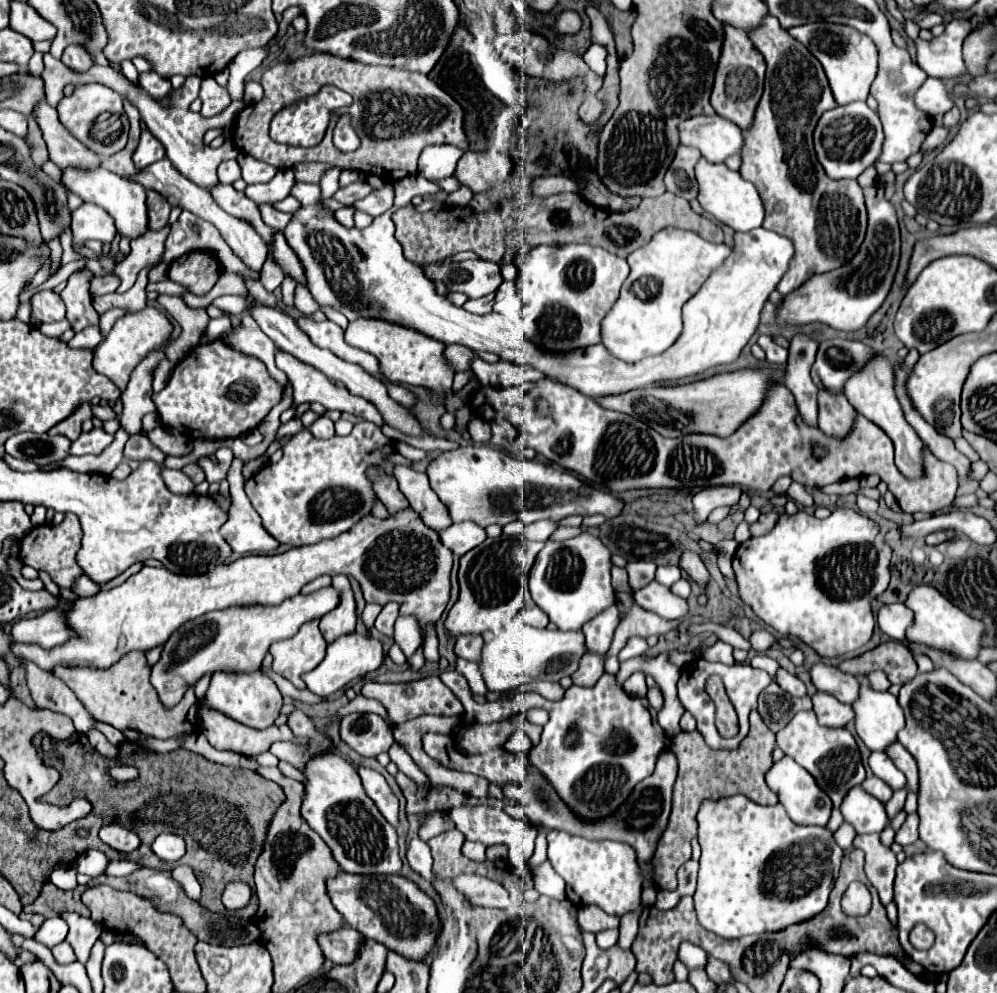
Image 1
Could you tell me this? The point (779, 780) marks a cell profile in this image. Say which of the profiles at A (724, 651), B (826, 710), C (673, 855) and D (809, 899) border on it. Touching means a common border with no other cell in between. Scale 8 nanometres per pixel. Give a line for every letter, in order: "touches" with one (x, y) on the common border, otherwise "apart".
A: apart
B: apart
C: touches (767, 783)
D: touches (795, 822)

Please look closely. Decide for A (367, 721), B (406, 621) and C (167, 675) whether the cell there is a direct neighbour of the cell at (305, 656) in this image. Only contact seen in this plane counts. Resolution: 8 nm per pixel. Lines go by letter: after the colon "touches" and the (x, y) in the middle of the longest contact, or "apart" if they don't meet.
A: apart
B: apart
C: touches (293, 635)

